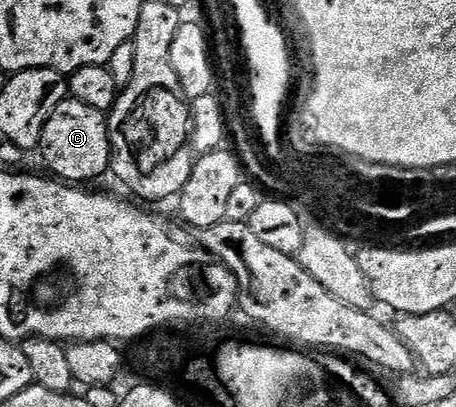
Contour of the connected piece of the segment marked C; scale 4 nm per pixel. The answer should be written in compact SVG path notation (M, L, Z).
M70 97L61 101L57 109L49 117L43 130L43 136L38 145L38 150L43 151L43 159L52 176L66 181L71 185L87 185L90 179L99 179L103 174L108 174L111 166L111 134L107 128L108 116L104 112L93 109L89 105L81 105L81 101Z

